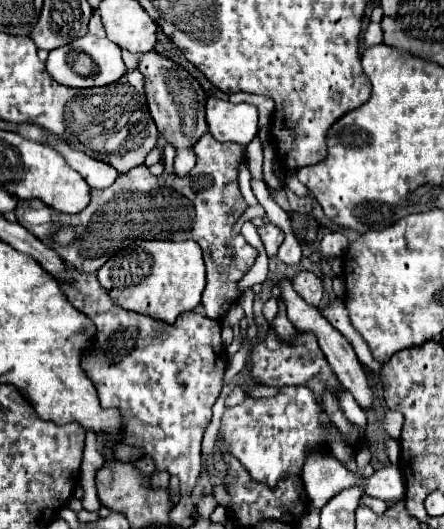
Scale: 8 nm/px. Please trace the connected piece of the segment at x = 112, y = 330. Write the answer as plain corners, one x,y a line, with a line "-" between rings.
68,267
74,283
60,283
68,301
96,325
92,349
82,365
92,379
102,407
120,407
126,423
124,443
150,455
158,471
180,477
182,495
190,495
200,475
200,445
212,417
212,405
222,391
228,355
220,341
220,321
196,311
182,313
174,325
134,311
114,307
96,275
78,275

